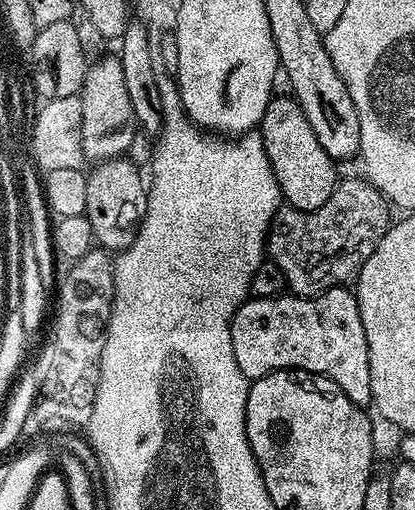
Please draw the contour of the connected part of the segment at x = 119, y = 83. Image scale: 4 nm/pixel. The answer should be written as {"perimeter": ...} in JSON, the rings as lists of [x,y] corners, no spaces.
{"perimeter":[[[105,55],[91,64],[84,74],[82,99],[82,149],[92,163],[117,160],[127,154],[134,135],[134,111],[126,88],[124,72],[117,56]]]}

